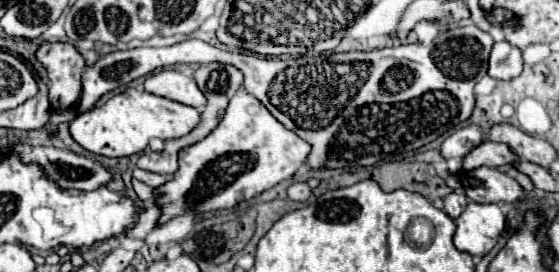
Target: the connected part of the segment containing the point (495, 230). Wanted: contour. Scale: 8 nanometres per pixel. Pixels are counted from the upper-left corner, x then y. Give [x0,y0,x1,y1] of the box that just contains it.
[454,202,506,256]

